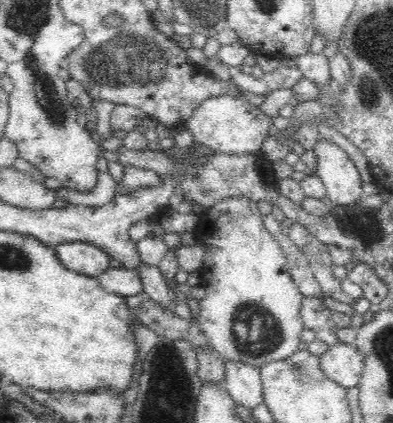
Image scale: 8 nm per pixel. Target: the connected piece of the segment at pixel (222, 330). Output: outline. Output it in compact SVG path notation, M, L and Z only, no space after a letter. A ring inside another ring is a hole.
M243 196L224 198L200 215L200 226L202 228L198 228L196 232L197 244L206 249L200 270L200 284L204 287L206 296L199 302L200 310L197 316L202 339L208 340L223 358L256 367L288 358L300 351L300 334L304 330L300 316L303 297L289 273L284 251L263 225L263 216L259 213L256 203Z

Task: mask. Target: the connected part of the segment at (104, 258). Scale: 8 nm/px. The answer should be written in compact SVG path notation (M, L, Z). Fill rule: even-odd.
M64 242L54 246L62 264L81 275L97 277L110 268L110 257L97 246L86 242Z

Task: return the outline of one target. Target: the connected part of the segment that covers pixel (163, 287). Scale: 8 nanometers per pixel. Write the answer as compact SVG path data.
M142 262L137 266L136 271L140 275L143 292L148 294L150 300L154 300L165 310L174 311L174 308L176 308L176 294L166 284L161 270Z

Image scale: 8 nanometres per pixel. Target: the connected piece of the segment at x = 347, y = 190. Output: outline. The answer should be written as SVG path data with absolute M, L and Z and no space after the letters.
M320 139L313 150L318 165L314 169L325 186L325 196L336 206L354 206L363 198L362 178L349 156L328 139Z

